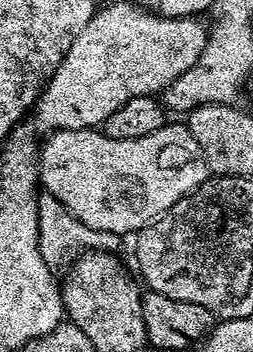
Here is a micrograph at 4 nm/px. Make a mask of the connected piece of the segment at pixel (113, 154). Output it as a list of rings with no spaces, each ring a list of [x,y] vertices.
[[[166,122],[165,126],[155,129],[155,133],[147,133],[147,137],[131,137],[130,139],[112,139],[105,135],[101,129],[86,129],[76,131],[75,129],[67,129],[66,131],[54,131],[44,136],[43,142],[39,147],[37,157],[37,174],[39,176],[40,186],[43,188],[44,194],[55,197],[55,201],[59,201],[67,208],[68,211],[79,221],[83,221],[83,225],[87,225],[95,231],[106,231],[107,233],[115,233],[119,237],[125,235],[132,236],[134,233],[142,231],[149,223],[155,222],[163,213],[167,213],[171,209],[171,205],[179,202],[184,195],[189,195],[192,191],[206,179],[210,178],[211,172],[205,158],[203,157],[203,149],[199,149],[195,137],[191,137],[188,126],[184,122],[173,123]]]

